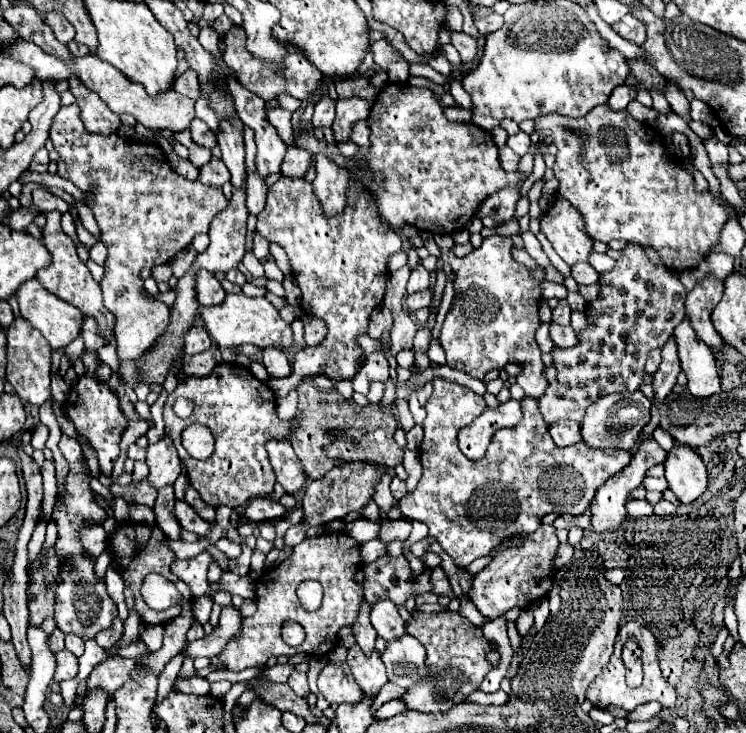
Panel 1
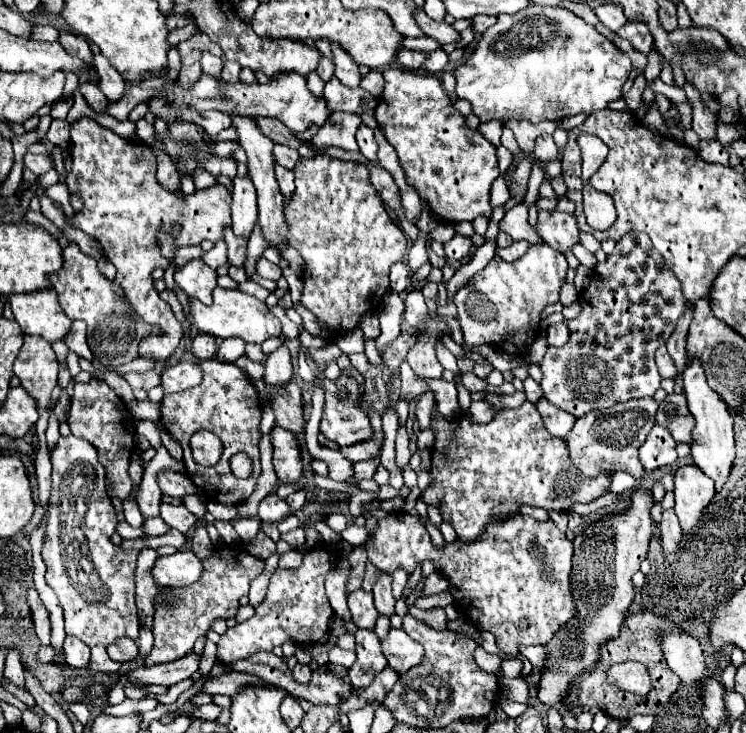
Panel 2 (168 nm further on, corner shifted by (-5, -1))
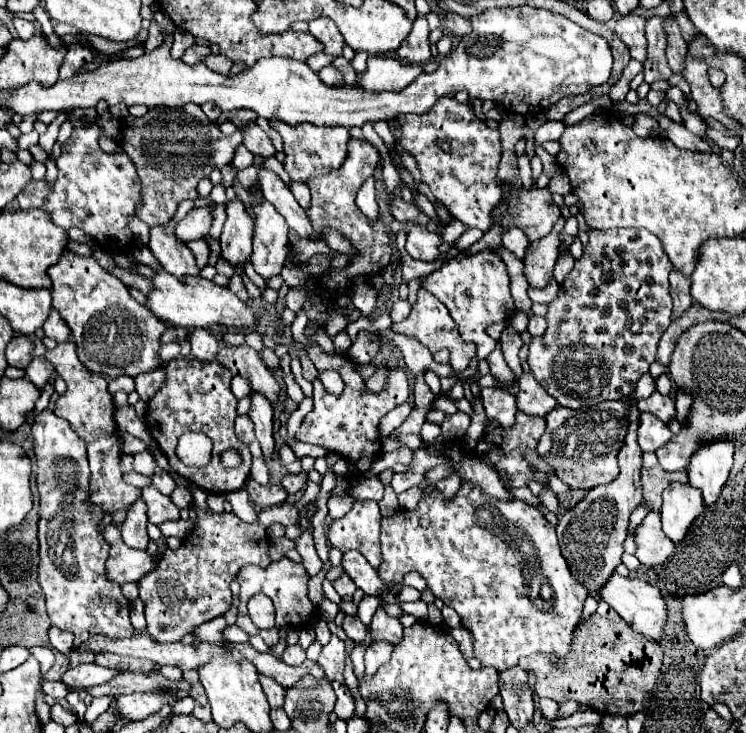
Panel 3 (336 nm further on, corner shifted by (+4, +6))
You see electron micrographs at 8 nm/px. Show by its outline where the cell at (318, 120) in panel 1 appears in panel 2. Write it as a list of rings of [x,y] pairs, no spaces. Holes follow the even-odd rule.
[[[331,77],[325,83],[325,91],[323,91],[325,101],[329,101],[329,109],[333,111],[349,111],[349,113],[365,113],[365,111],[373,111],[377,107],[377,101],[371,93],[367,93],[365,89],[357,87],[345,87],[337,77]]]

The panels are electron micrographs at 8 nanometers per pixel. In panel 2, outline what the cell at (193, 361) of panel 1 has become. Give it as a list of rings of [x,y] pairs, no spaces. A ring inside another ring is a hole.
[[[177,363],[161,373],[161,387],[163,387],[163,393],[167,395],[167,393],[191,389],[191,387],[199,385],[201,379],[203,379],[203,373],[201,373],[199,365]]]

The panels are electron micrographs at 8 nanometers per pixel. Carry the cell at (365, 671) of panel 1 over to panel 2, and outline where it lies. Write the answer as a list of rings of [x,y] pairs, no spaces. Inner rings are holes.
[[[357,629],[355,639],[357,639],[357,647],[355,647],[357,661],[349,667],[351,693],[355,693],[361,687],[367,687],[373,681],[373,675],[377,671],[381,671],[383,665],[387,665],[383,653],[381,653],[379,637],[375,635],[375,631]]]

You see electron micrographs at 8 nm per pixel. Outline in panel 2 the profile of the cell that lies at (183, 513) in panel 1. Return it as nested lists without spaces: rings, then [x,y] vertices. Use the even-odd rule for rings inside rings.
[[[161,503],[161,519],[181,533],[189,533],[197,523],[197,517],[193,517],[193,513],[189,513],[183,505],[169,503]]]

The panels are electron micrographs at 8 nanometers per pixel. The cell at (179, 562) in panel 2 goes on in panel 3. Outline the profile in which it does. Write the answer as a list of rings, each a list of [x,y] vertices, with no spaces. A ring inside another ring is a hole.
[[[108,524],[102,532],[104,540],[110,544],[110,558],[108,558],[108,578],[114,582],[138,582],[144,574],[150,574],[158,562],[160,554],[150,554],[148,550],[132,550],[128,548],[122,538],[120,530],[114,524]]]

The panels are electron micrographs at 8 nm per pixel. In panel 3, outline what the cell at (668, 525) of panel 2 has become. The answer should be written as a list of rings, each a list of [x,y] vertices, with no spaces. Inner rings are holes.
[[[650,512],[642,520],[636,534],[636,544],[636,558],[646,566],[658,566],[674,552],[674,542],[662,532],[660,512]]]

